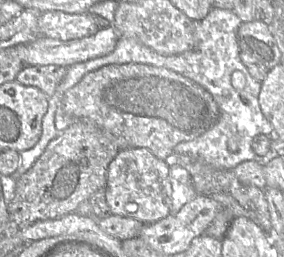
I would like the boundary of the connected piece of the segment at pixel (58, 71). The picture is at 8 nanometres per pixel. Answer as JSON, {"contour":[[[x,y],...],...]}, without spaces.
{"contour":[[[60,65],[24,66],[17,74],[16,81],[25,86],[34,86],[52,97],[66,73],[67,67]]]}

